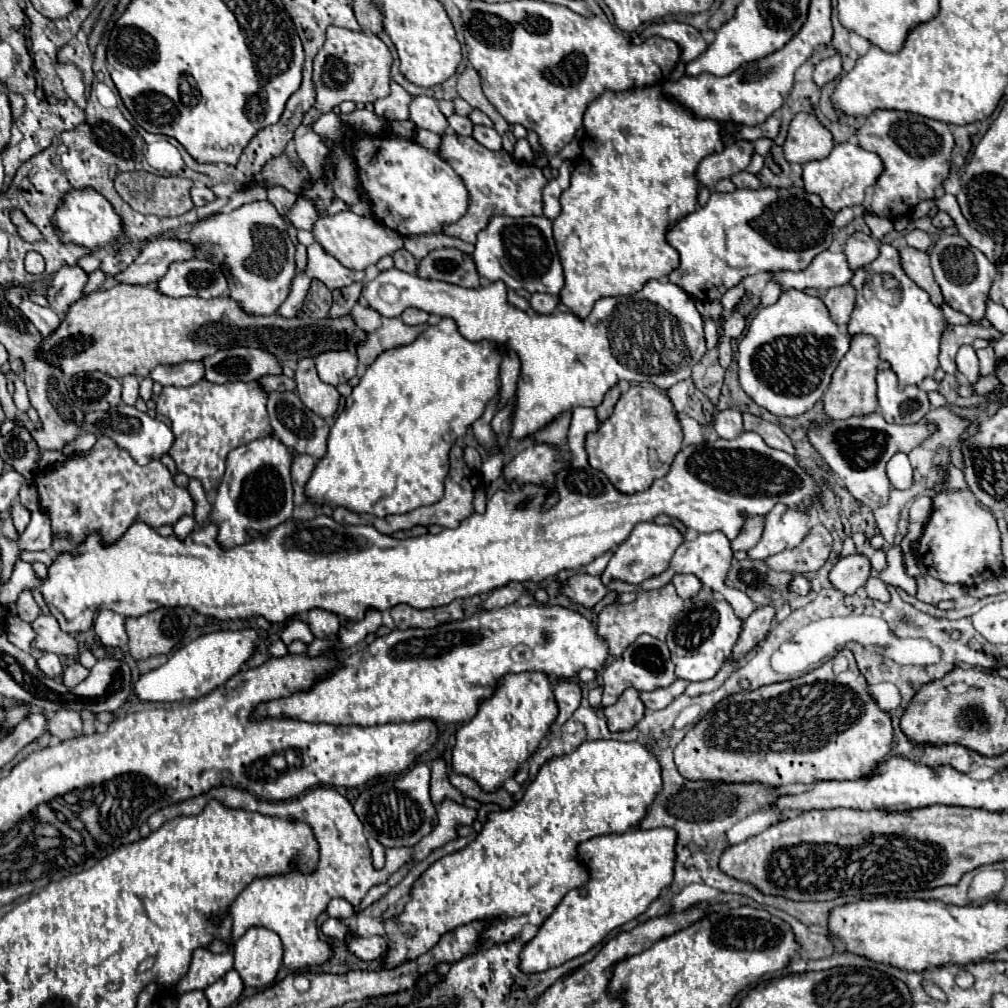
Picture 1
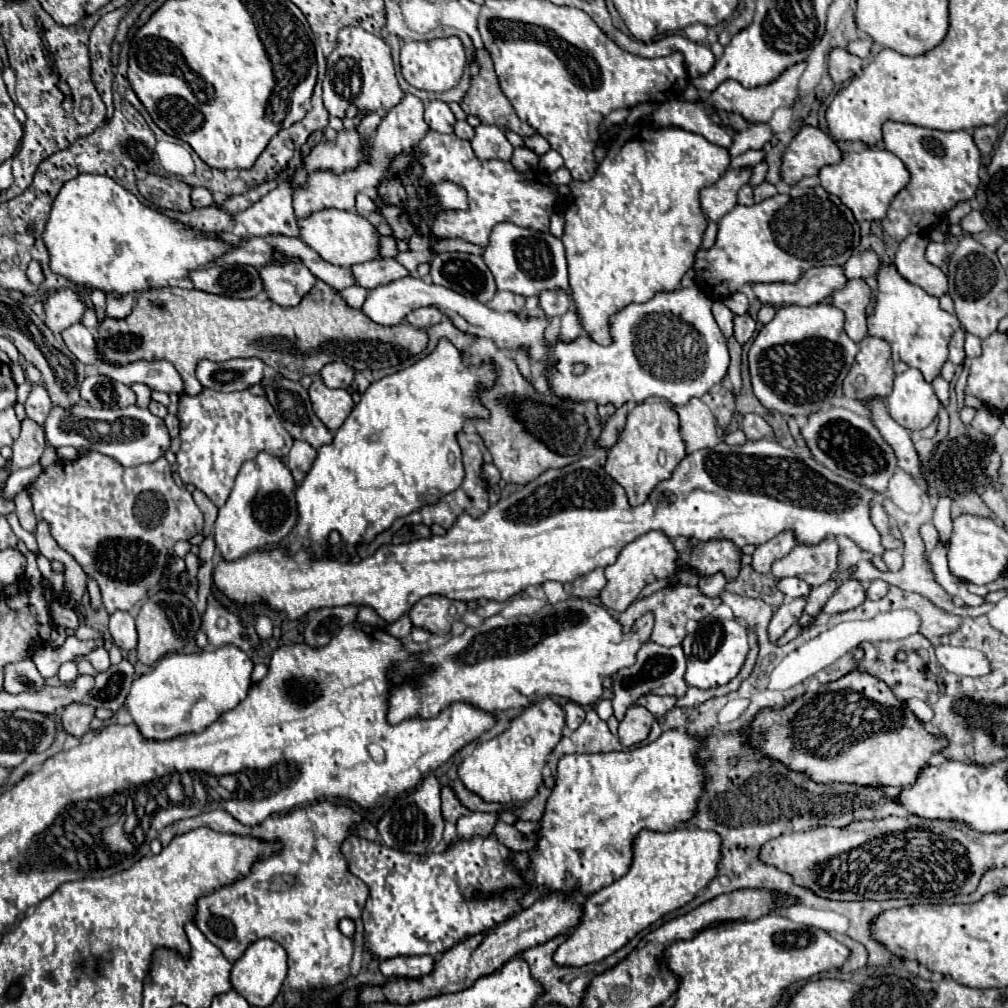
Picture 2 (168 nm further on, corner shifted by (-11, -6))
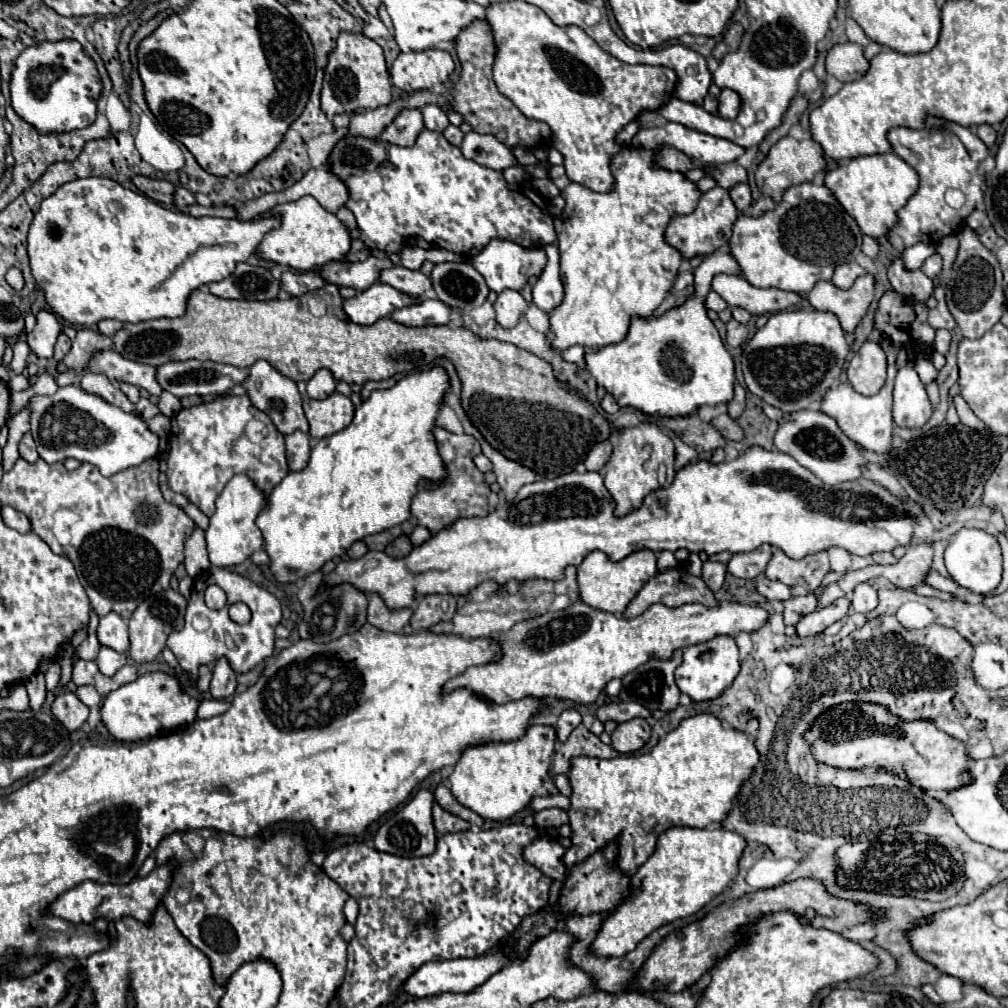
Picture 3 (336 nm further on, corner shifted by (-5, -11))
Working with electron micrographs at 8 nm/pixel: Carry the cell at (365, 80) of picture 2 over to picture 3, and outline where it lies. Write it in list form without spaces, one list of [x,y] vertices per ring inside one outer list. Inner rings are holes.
[[[340,33],[336,49],[330,53],[324,69],[322,109],[332,119],[336,113],[352,113],[356,107],[376,109],[392,101],[392,83],[386,69],[382,47],[362,33]],[[358,93],[358,95],[356,95]]]

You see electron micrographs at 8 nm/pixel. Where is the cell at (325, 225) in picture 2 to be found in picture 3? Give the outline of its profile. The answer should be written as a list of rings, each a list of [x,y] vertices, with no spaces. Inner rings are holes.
[[[310,195],[300,197],[298,201],[292,201],[292,203],[276,205],[272,209],[264,211],[260,217],[272,217],[272,215],[280,217],[280,227],[268,231],[266,237],[260,241],[260,245],[254,251],[254,255],[258,259],[272,261],[272,263],[278,263],[278,265],[284,265],[290,269],[298,269],[298,271],[310,271],[328,261],[342,259],[350,249],[350,235],[348,235],[346,227],[338,221],[336,215],[328,213]]]

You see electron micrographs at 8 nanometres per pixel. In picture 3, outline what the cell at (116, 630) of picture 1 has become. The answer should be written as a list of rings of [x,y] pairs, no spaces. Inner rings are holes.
[[[108,613],[104,617],[100,617],[98,623],[98,641],[102,647],[110,647],[118,653],[126,653],[128,651],[128,623],[116,615],[116,613]]]

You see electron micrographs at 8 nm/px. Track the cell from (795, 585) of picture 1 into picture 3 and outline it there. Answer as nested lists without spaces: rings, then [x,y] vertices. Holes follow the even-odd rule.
[[[760,575],[760,577],[754,579],[754,583],[756,583],[756,591],[760,595],[764,595],[766,599],[770,599],[770,601],[772,599],[780,599],[780,601],[790,599],[790,587],[780,583],[780,581],[770,581],[768,577]]]

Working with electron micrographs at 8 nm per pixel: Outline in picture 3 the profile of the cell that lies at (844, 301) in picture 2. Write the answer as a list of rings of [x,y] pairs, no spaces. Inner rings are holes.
[[[860,275],[850,289],[836,289],[828,281],[818,281],[808,293],[808,301],[818,311],[834,313],[846,333],[854,333],[874,299],[874,275]]]

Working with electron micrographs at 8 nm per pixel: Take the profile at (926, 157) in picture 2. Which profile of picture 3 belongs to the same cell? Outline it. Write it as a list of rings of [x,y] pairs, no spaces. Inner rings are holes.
[[[926,117],[922,129],[896,127],[888,133],[888,139],[892,143],[892,151],[908,165],[912,165],[920,175],[920,187],[900,209],[900,221],[890,231],[888,241],[898,251],[904,251],[906,247],[916,243],[938,245],[940,239],[958,233],[966,217],[984,199],[982,185],[986,181],[986,171],[982,169],[982,161],[988,157],[988,147],[972,129],[940,117]],[[948,189],[960,189],[966,195],[964,207],[948,207],[948,203],[944,201]]]

